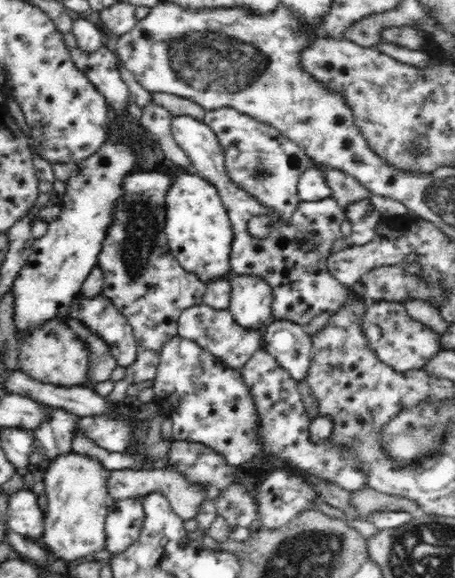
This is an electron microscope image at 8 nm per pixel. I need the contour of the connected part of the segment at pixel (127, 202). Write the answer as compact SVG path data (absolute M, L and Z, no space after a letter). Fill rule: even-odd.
M136 171L127 176L121 184L121 197L113 204L114 222L105 236L102 250L98 256L97 267L103 271L104 284L102 295L109 298L126 317L132 326L137 341L137 357L134 364L127 367L126 377L115 382L113 391L107 400L117 403L127 396L130 384L145 382L156 377L162 346L177 335L179 315L192 306L204 303L207 286L198 280L198 276L187 272L173 257L165 235L166 194L172 185L172 177L158 171Z

